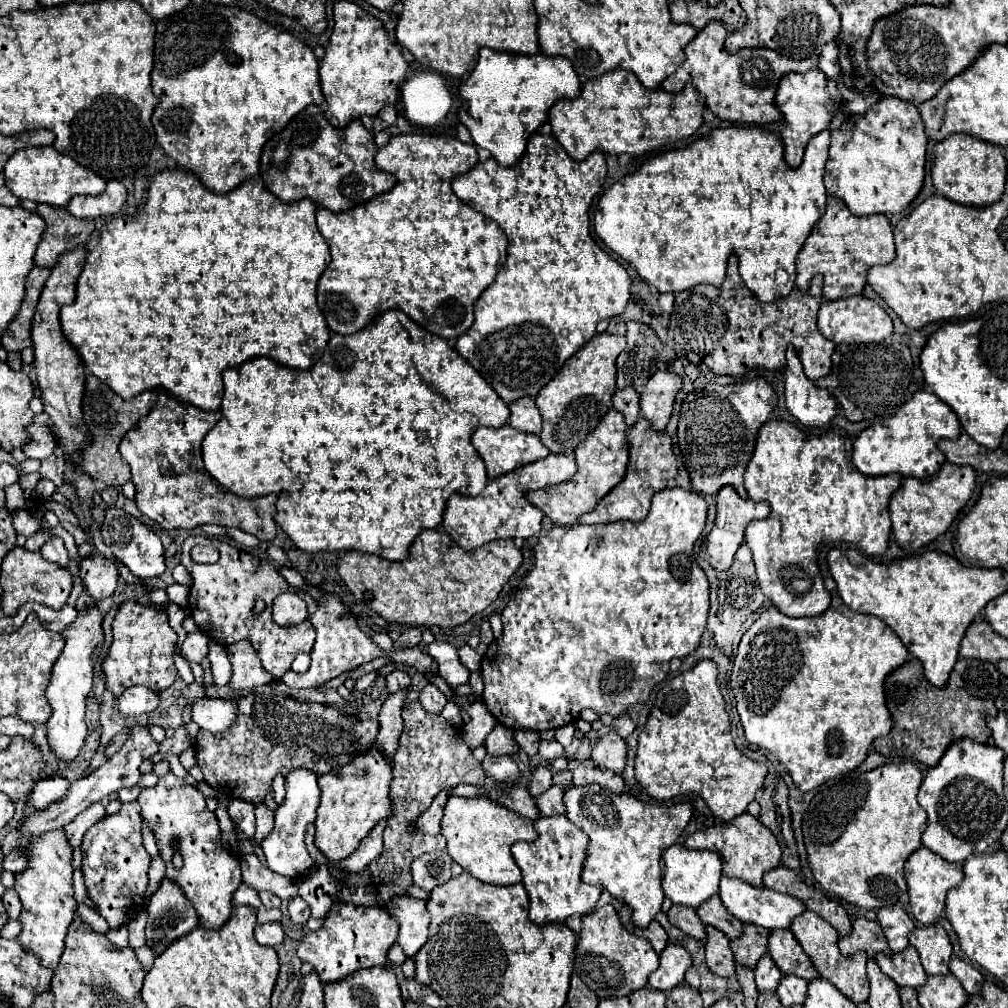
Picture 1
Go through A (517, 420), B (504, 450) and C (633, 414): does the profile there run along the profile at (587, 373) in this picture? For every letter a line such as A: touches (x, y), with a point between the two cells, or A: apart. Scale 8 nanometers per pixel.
A: touches (540, 415)
B: touches (543, 444)
C: touches (611, 398)

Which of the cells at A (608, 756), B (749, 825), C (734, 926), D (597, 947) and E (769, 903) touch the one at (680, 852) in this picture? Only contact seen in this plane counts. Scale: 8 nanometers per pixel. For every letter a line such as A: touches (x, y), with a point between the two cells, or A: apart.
A: apart
B: touches (707, 849)
C: touches (707, 899)
D: apart
E: touches (719, 884)

